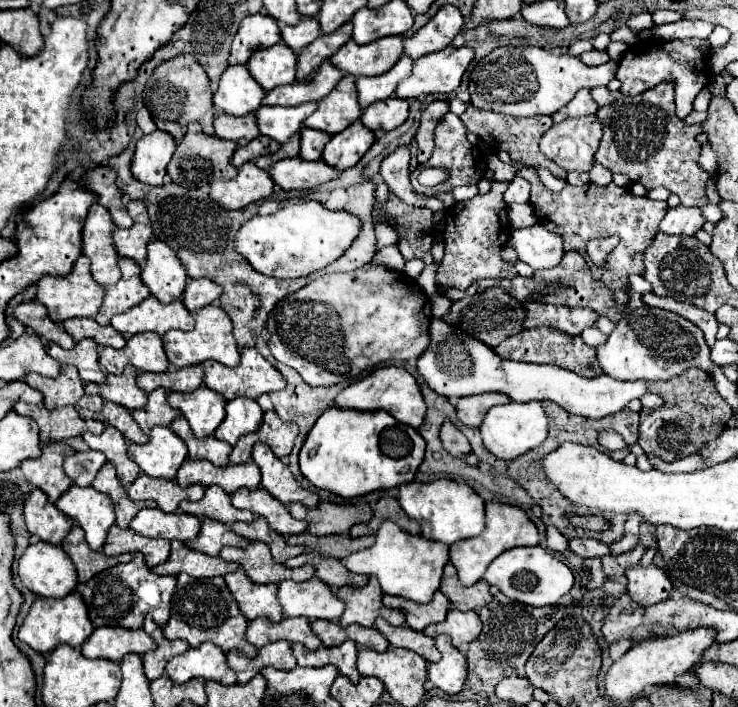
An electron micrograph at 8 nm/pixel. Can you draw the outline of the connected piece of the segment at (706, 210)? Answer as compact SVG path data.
M706 200L706 204L704 204L700 210L702 210L704 218L706 218L708 222L712 222L712 224L716 224L716 222L720 220L720 216L722 216L722 210L720 210L716 204L712 204L710 200Z

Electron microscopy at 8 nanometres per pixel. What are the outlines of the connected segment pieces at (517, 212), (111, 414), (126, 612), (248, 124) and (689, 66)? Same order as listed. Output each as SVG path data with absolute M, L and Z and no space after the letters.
M516 204L508 208L508 218L512 228L526 228L536 224L536 214L530 204Z
M104 402L104 408L102 412L90 412L90 410L78 410L80 416L86 420L86 418L94 418L94 420L100 420L104 422L106 426L114 426L118 428L130 442L134 444L146 444L148 442L148 436L140 430L138 422L132 418L132 414L120 406L120 404L114 404L114 402Z
M140 552L128 564L116 564L92 580L78 584L76 590L82 594L90 620L94 628L100 626L122 626L122 628L142 628L146 616L152 616L158 626L164 626L170 618L170 600L174 594L176 576L158 576L152 574Z
M220 114L214 118L214 128L218 138L232 140L238 146L246 146L250 140L254 140L260 134L254 114L246 114L246 116Z
M646 40L630 46L624 58L620 60L616 72L616 80L620 80L622 84L620 92L626 96L634 96L670 80L674 82L674 92L676 92L676 100L674 100L676 116L686 118L692 110L692 102L696 94L708 82L708 74L706 74L708 58L702 48L708 48L708 40L670 40L670 42Z

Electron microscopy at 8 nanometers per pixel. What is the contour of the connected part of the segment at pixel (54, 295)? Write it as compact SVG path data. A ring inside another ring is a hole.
M80 256L72 268L72 272L68 276L62 278L54 278L54 276L44 276L38 282L38 292L36 292L36 300L42 302L48 308L48 316L52 318L52 322L64 322L68 318L94 318L94 314L98 312L100 304L104 298L104 288L100 284L94 282L92 274L90 274L90 262L86 256Z

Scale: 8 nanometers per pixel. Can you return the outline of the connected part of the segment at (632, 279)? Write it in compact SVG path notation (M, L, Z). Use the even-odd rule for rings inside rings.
M631 275L629 277L629 282L630 282L631 288L640 294L644 294L646 292L652 291L651 285L648 282L646 282L646 280L642 278L642 276Z

